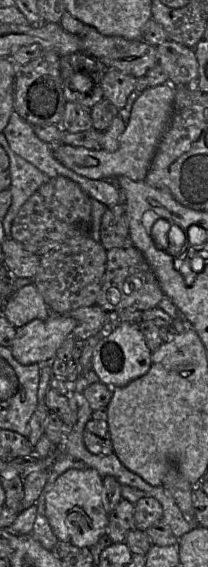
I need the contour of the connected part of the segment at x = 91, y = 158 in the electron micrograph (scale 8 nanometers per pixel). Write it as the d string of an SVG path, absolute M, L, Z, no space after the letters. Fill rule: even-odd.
M170 83L148 87L144 90L133 104L125 131L120 136L119 148L116 151L92 150L62 143L53 147L55 158L67 168L90 179L116 180L119 177L128 177L133 181L144 181L159 141L169 124L174 96L175 86Z

